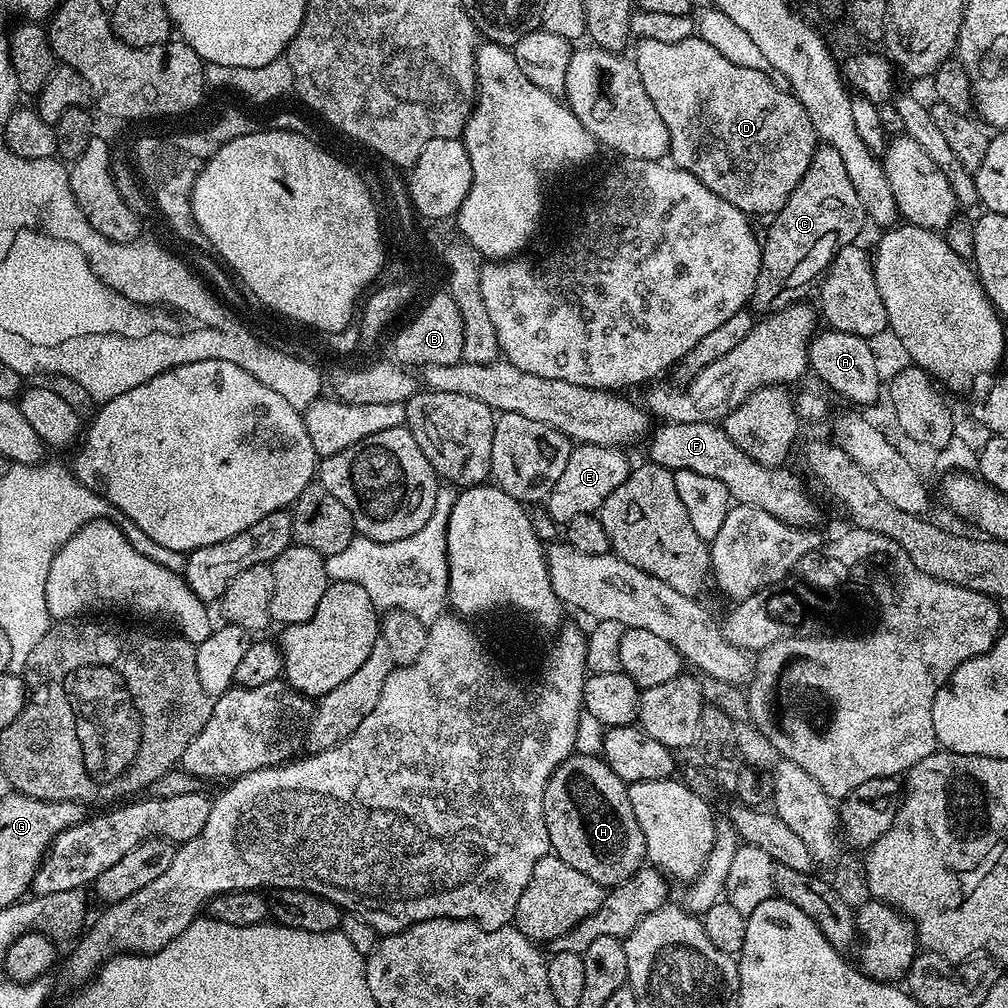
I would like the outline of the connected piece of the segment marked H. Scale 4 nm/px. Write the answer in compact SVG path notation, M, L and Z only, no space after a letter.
M573 754L556 767L546 786L544 813L551 851L586 878L611 886L645 867L642 826L634 818L628 785L600 756Z

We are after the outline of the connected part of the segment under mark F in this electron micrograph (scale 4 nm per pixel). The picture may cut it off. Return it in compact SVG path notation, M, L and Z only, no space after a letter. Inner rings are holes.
M664 422L659 427L651 433L647 441L647 459L651 463L661 464L662 467L673 470L698 470L698 474L718 478L718 482L722 482L722 486L730 490L736 504L758 506L758 510L766 510L768 514L774 514L782 522L792 524L796 528L816 526L819 522L819 506L808 497L803 482L788 469L788 466L767 468L754 462L754 458L750 458L741 448L734 446L734 442L730 442L719 423Z

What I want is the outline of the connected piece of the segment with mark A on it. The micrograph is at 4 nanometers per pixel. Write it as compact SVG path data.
M831 330L817 331L812 337L811 344L808 345L808 367L811 375L816 375L817 378L825 384L823 387L827 389L829 393L837 392L838 395L845 396L845 398L852 403L849 405L860 406L856 404L874 403L879 396L881 399L882 380L880 384L880 368L876 365L876 352L868 344L871 343L862 336L846 334L845 332L834 332Z

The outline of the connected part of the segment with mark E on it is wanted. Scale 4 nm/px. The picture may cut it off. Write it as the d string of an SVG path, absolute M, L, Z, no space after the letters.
M576 444L570 458L566 462L566 470L558 477L558 482L550 490L546 501L548 516L557 520L560 526L566 526L570 518L583 512L599 513L602 502L626 482L630 471L630 463L623 456L619 447L598 446L597 444Z

